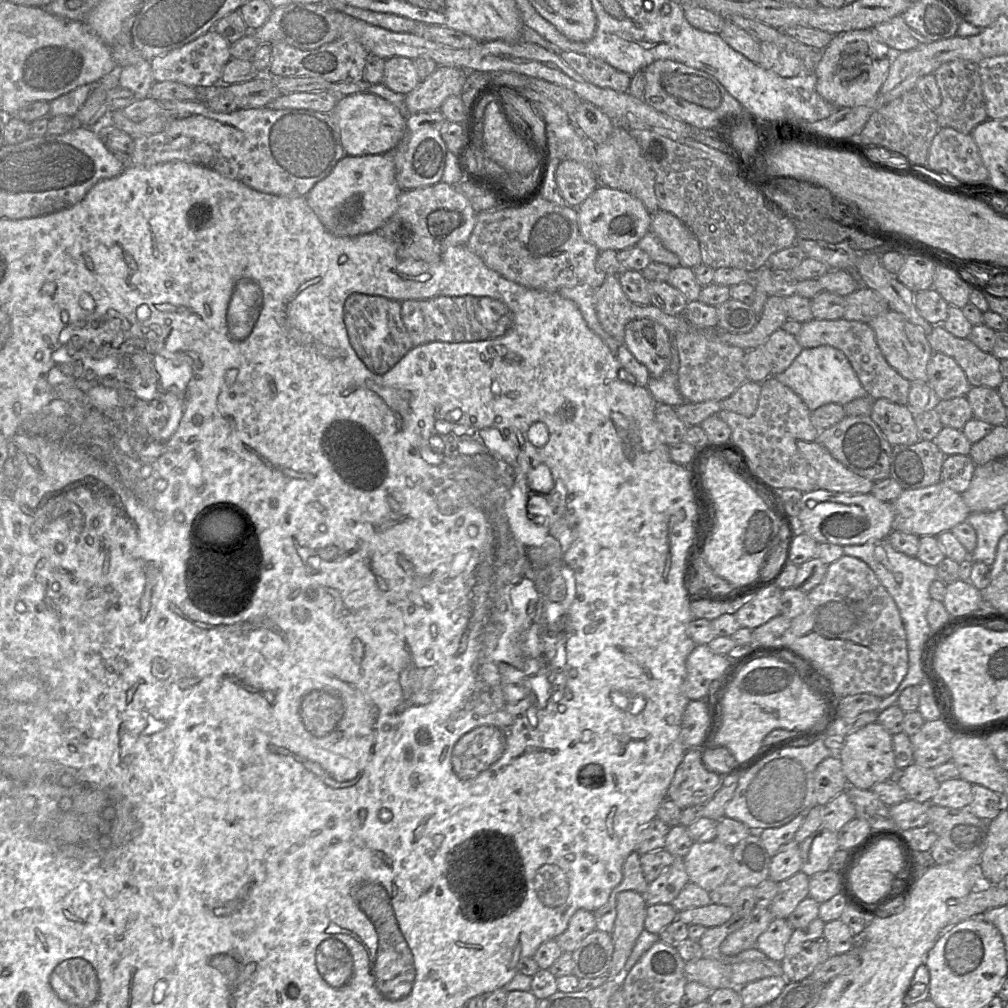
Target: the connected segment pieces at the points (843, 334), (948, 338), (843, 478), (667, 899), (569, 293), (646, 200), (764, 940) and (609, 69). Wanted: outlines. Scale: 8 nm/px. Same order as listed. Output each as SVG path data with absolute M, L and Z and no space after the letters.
M844 318L837 320L812 319L802 323L801 330L795 337L803 349L832 346L841 350L851 363L868 394L867 396L873 400L887 399L896 404L908 405L911 383L887 362L878 346L875 332L869 324Z
M943 325L932 326L927 337L934 353L941 352L958 363L972 387L1000 386L1001 360L992 353L982 351L969 338L954 336Z
M799 441L797 446L815 472L817 488L846 494L871 493L874 482L847 469L822 444Z
M675 857L672 864L649 883L645 894L647 905L671 904L689 882L683 857Z
M581 285L572 288L562 287L558 290L558 293L563 298L570 299L577 304L588 327L598 335L616 355L617 349L624 344L618 342L605 332L600 325L594 307L594 294L597 289L598 288L592 288L589 285Z
M615 124L609 138L595 146L595 164L596 176L601 185L635 196L643 202L650 214L660 210L655 192L655 172L645 160L639 144L626 128Z
M774 918L768 928L758 937L755 947L767 958L781 962L785 956L785 946L794 929L785 918Z
M572 51L559 53L560 58L586 81L600 88L627 93L632 76L619 71L601 59Z

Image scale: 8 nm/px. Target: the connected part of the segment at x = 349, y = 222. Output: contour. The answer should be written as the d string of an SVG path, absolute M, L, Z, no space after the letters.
M391 153L346 155L327 177L315 184L306 195L306 200L331 234L354 237L378 231L397 210L401 191Z

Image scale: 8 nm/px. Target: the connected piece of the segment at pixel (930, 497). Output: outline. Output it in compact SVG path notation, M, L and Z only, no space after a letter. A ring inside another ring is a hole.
M942 482L924 488L904 490L891 502L894 512L893 530L919 537L938 536L944 531L951 531L956 525L967 521L971 514L961 494Z

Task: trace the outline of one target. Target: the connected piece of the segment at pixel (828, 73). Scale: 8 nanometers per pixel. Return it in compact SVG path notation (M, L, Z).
M871 29L839 33L823 50L816 67L817 92L838 108L866 105L875 98L885 82L896 53Z

